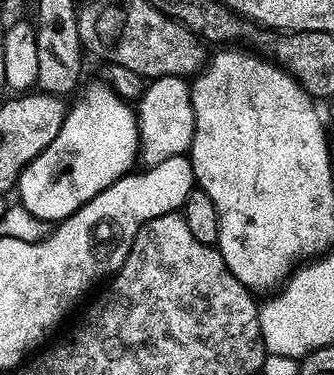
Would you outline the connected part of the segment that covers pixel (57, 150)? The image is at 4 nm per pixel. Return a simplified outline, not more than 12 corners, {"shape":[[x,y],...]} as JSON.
{"shape":[[109,85],[67,109],[16,195],[57,224],[127,173],[135,107]]}

